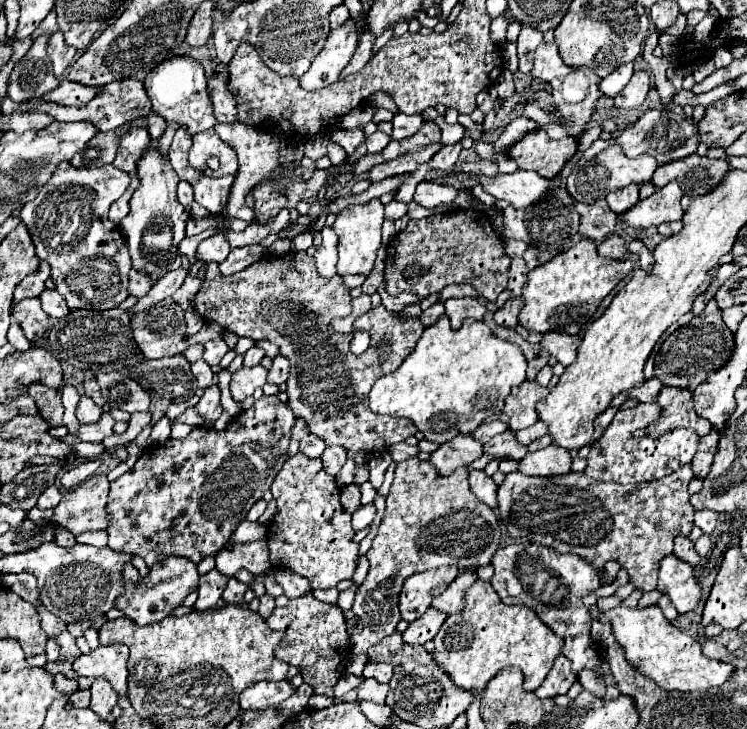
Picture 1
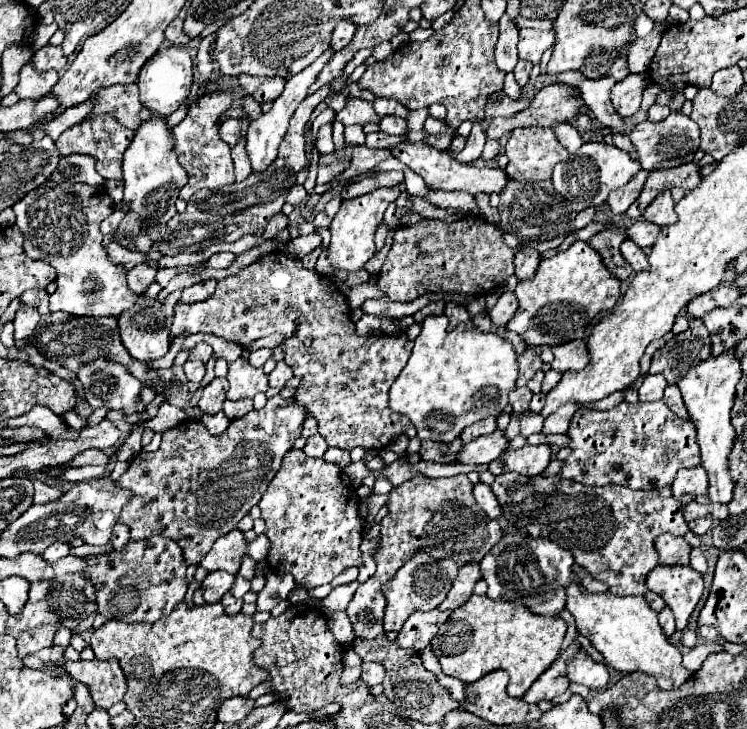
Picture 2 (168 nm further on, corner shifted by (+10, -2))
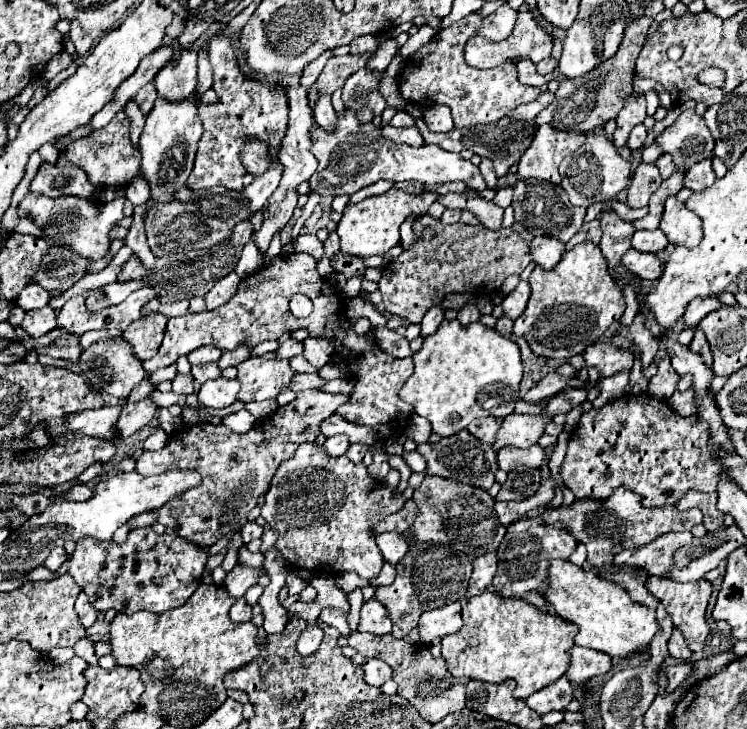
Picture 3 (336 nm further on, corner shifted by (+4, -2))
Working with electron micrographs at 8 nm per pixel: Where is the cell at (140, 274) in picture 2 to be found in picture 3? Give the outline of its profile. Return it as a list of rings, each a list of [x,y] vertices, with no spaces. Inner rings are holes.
[[[144,205],[134,209],[134,223],[130,227],[128,237],[124,239],[124,243],[134,251],[134,255],[140,259],[140,263],[146,263],[146,267],[154,267],[156,265],[156,257],[150,251],[148,243],[146,243],[146,233],[144,233]]]

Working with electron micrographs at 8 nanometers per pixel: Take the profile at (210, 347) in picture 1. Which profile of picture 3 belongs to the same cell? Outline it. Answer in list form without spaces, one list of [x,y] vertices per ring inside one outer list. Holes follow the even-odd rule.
[[[198,347],[192,353],[188,353],[188,361],[190,361],[190,365],[204,365],[204,363],[218,361],[220,355],[222,355],[222,351],[218,347]]]

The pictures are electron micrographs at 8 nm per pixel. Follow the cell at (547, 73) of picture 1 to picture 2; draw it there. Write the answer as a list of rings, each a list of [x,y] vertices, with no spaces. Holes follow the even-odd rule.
[[[522,29],[518,53],[520,59],[526,59],[533,65],[539,63],[542,53],[552,47],[554,43],[554,29],[540,31],[540,29]]]

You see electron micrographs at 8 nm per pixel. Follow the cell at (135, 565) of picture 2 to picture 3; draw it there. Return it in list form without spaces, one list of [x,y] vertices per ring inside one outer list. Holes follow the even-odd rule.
[[[152,527],[134,529],[124,545],[82,539],[70,557],[68,573],[88,595],[98,611],[116,609],[118,613],[134,615],[138,611],[164,613],[180,607],[202,583],[202,571],[208,553],[178,535],[158,535]]]

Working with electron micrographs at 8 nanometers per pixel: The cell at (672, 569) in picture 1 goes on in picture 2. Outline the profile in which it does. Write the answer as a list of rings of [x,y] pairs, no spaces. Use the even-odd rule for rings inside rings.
[[[656,567],[646,579],[646,587],[658,593],[676,617],[678,631],[684,631],[688,619],[702,597],[704,581],[692,567]]]

